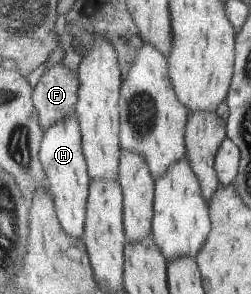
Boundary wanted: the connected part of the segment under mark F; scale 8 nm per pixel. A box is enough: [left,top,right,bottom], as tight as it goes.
[34,62,80,130]

